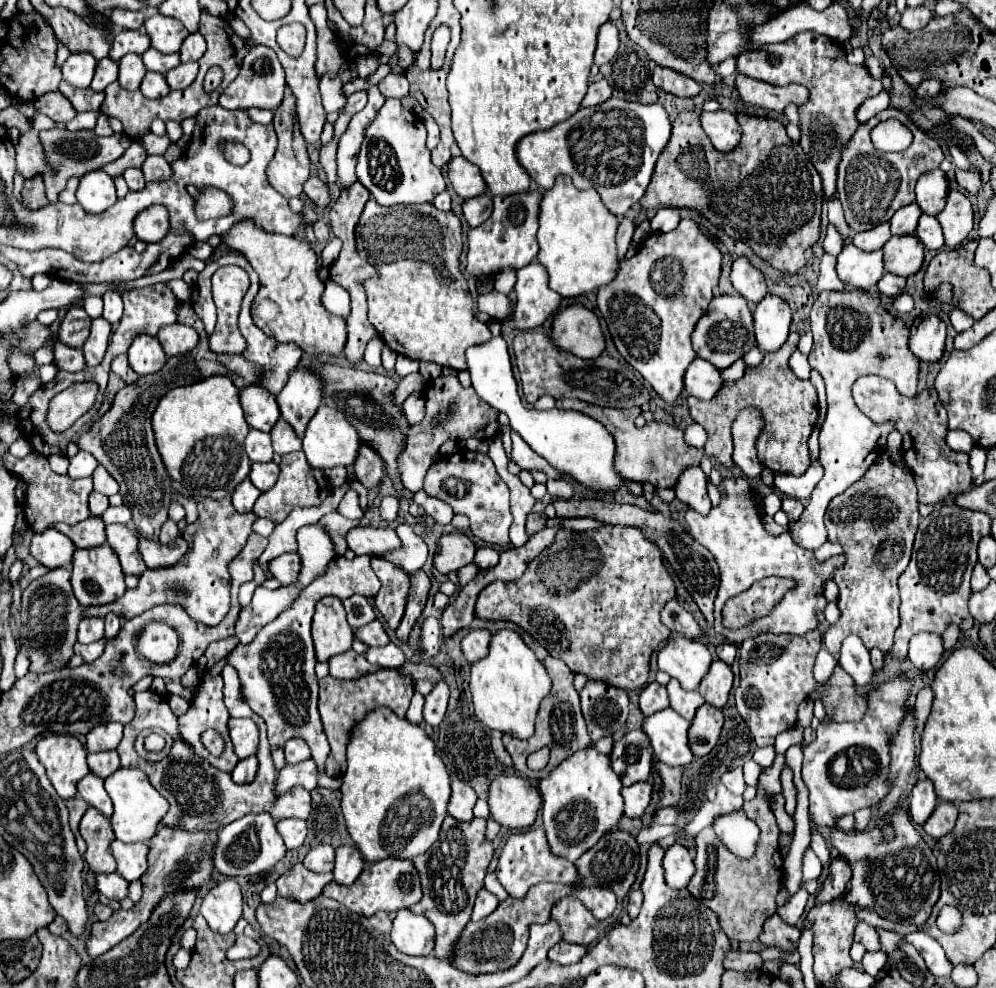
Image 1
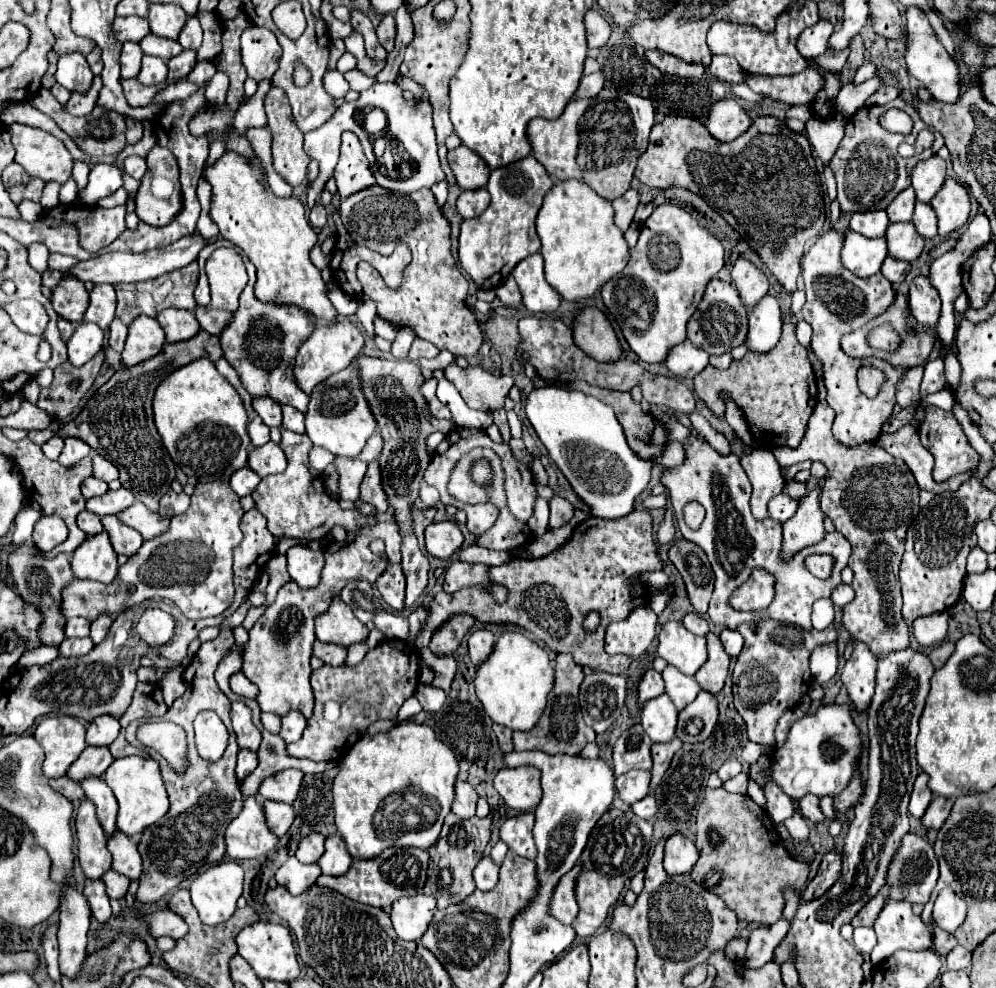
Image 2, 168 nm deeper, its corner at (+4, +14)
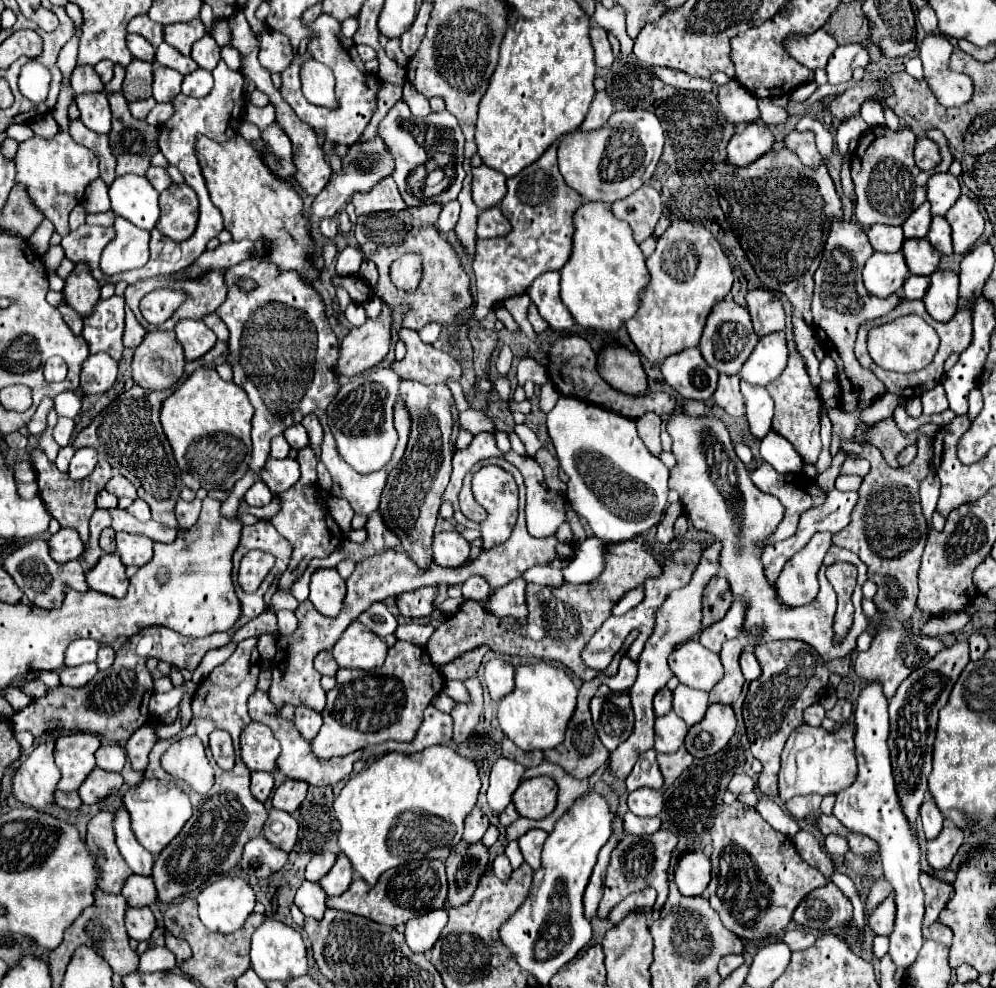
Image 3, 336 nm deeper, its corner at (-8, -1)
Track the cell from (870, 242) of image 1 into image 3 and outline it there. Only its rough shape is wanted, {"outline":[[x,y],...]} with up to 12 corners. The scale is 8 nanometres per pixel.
{"outline":[[895,225],[867,231],[875,251],[899,251],[905,237]]}

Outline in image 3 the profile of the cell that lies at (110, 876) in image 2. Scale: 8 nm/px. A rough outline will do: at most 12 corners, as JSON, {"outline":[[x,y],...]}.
{"outline":[[149,907],[127,909],[127,933],[135,941],[147,941],[155,917]]}

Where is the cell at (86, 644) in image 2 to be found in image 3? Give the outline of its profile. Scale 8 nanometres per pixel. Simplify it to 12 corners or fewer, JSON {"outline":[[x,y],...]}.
{"outline":[[97,665],[65,667],[61,683],[65,687],[85,687],[95,675]]}

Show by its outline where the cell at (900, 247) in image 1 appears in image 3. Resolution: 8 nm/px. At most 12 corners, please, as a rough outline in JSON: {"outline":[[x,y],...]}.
{"outline":[[905,239],[901,251],[911,275],[939,269],[941,253],[929,239]]}

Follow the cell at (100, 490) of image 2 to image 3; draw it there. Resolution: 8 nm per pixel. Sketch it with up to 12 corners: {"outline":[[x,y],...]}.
{"outline":[[109,491],[97,495],[97,507],[117,507],[117,497]]}

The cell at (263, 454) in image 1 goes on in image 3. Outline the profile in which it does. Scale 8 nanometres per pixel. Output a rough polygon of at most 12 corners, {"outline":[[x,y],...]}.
{"outline":[[283,435],[273,437],[271,457],[289,457],[291,445]]}

